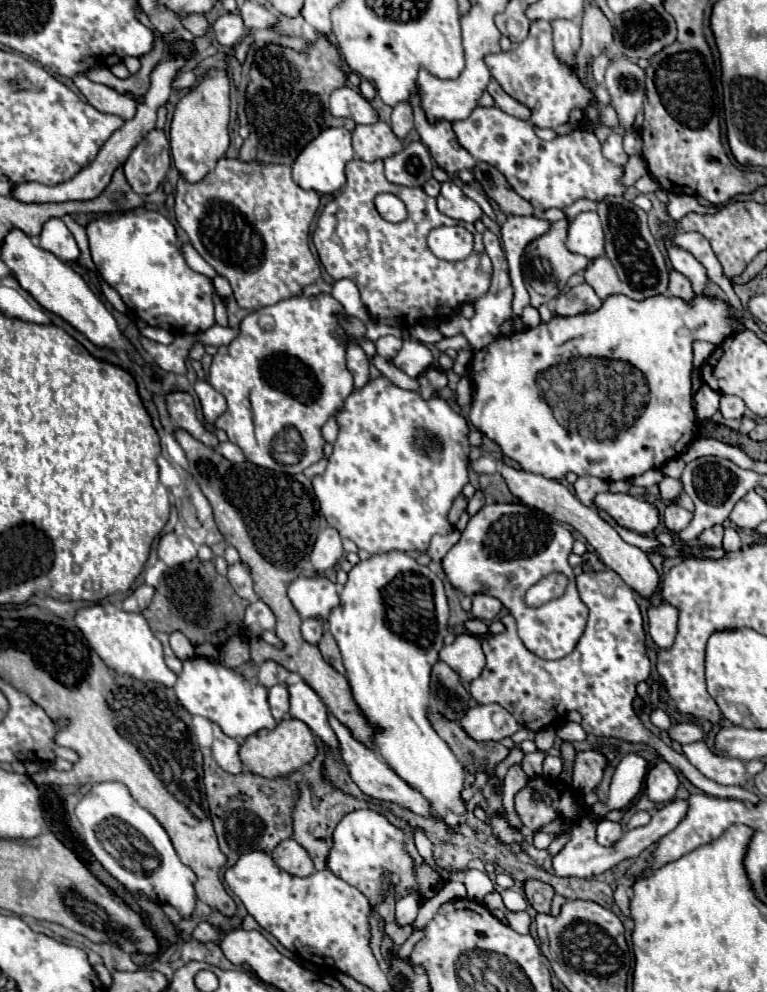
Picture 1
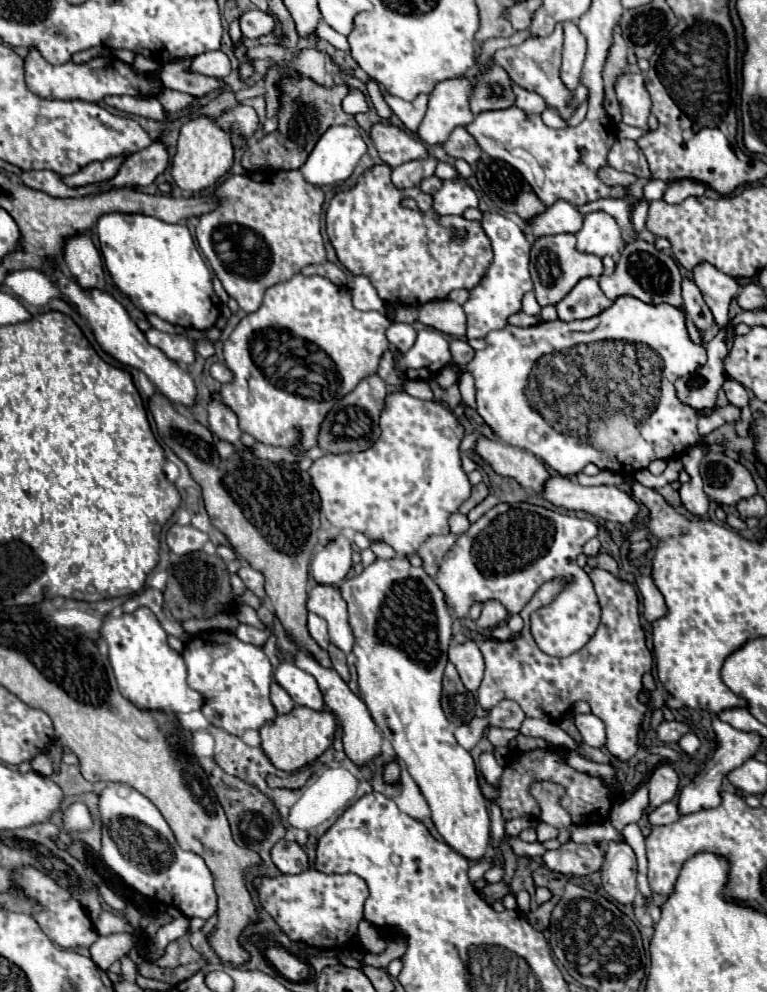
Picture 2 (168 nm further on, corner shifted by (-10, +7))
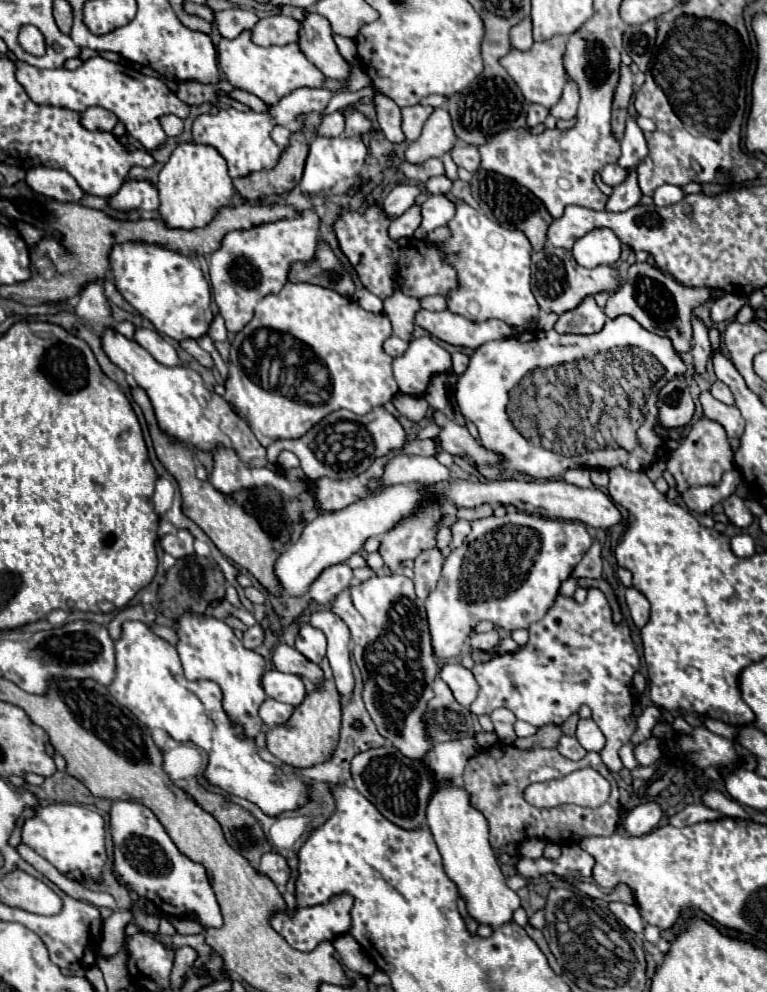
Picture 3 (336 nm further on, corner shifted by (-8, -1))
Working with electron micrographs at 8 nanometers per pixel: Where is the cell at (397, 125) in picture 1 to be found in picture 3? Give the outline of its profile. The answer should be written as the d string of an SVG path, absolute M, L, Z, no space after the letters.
M412 105L402 109L402 129L408 141L416 141L420 137L420 131L426 123L426 119L432 115L434 107L424 107L424 105Z

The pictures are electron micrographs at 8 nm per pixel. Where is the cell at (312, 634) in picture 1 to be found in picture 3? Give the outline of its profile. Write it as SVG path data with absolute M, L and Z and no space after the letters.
M302 625L298 637L296 637L296 649L312 663L320 663L326 655L326 637L320 633L320 629L314 629L312 625Z

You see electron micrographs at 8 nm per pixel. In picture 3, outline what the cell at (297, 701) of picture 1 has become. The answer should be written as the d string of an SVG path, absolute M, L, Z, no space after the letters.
M270 669L262 675L262 689L266 691L268 697L282 701L282 703L290 703L290 705L300 705L306 697L306 689L304 683L298 675L290 675L290 673L282 673L278 669Z

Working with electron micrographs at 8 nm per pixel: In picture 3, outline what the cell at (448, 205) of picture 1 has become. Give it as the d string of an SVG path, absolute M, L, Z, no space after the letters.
M432 195L422 203L422 223L414 231L416 239L426 239L430 231L446 225L454 217L454 203L446 195Z

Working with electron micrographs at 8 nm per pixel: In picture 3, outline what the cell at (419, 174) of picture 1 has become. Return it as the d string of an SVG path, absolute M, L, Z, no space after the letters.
M398 185L398 187L394 187L394 189L388 193L388 197L386 197L384 205L382 205L384 213L386 213L390 219L400 217L406 209L412 207L412 203L414 203L414 199L416 199L418 193L420 193L420 191L418 191L418 187L414 187L414 185Z

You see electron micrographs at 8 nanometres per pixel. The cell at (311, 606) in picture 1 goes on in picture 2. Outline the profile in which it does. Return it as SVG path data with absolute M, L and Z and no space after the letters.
M316 585L308 595L308 611L324 617L328 621L330 641L340 647L344 653L350 653L354 637L348 625L346 601L340 595L340 589L334 585Z

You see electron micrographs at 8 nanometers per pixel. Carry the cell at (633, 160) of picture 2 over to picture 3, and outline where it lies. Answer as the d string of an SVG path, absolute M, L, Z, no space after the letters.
M606 165L600 175L602 175L602 181L604 181L606 185L616 187L616 185L620 185L620 183L624 181L624 177L628 175L628 171L622 169L622 167L618 167L618 165Z

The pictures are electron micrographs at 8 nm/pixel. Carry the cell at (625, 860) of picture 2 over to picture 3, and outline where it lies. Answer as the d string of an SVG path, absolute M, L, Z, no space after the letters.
M610 903L610 911L634 933L644 931L644 919L640 917L640 911L636 905L626 905L626 903Z

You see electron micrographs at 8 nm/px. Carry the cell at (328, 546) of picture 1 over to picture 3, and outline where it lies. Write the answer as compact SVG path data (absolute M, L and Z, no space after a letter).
M346 563L332 565L324 569L324 573L312 583L308 595L318 603L318 605L330 605L336 595L352 585L352 569Z

